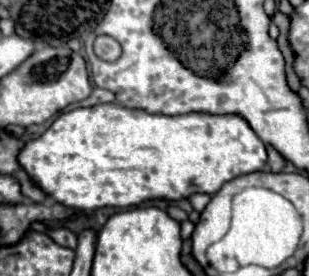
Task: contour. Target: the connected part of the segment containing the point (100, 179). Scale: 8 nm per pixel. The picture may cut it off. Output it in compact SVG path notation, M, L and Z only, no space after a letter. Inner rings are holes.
M99 104L99 106L91 106L91 108L75 108L71 112L57 116L57 120L51 124L51 128L47 128L37 140L29 140L25 144L25 148L19 152L19 164L33 178L33 182L41 190L45 190L53 200L57 200L59 204L63 204L67 208L75 208L75 210L97 210L97 208L105 208L105 206L127 208L127 206L137 206L147 200L179 202L179 200L187 200L191 194L197 194L197 192L213 196L225 182L229 182L241 174L251 174L251 172L263 170L263 166L267 164L267 148L265 148L263 140L253 132L253 128L249 128L249 122L237 114L213 116L213 114L205 114L205 112L189 112L189 114L165 116L165 114L149 114L141 108L125 108L121 104Z

